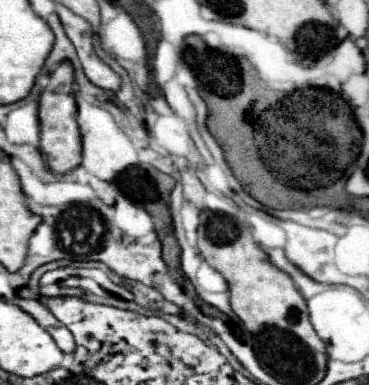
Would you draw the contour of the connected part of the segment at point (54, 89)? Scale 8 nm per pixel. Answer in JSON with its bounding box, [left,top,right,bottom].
[39,61,81,173]

